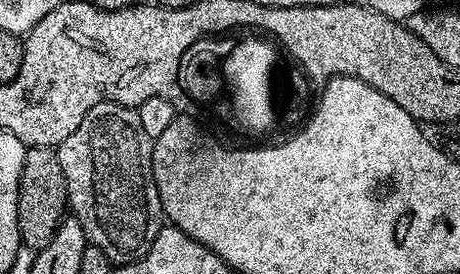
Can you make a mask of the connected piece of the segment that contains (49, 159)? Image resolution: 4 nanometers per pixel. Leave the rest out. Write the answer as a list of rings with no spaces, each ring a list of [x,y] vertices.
[[[31,147],[26,150],[17,194],[17,208],[22,244],[34,253],[42,251],[57,235],[57,226],[67,215],[65,178],[54,148]]]

